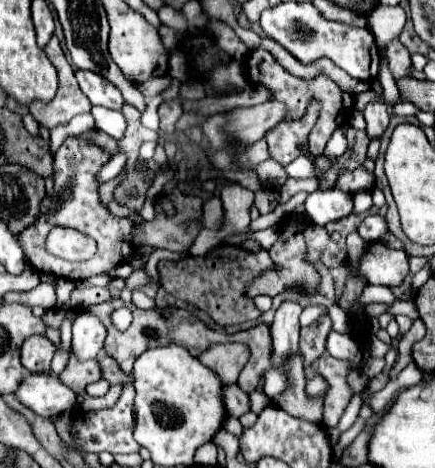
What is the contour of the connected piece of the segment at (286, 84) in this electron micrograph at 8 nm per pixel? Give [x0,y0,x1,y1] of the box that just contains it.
[246,48,354,156]

